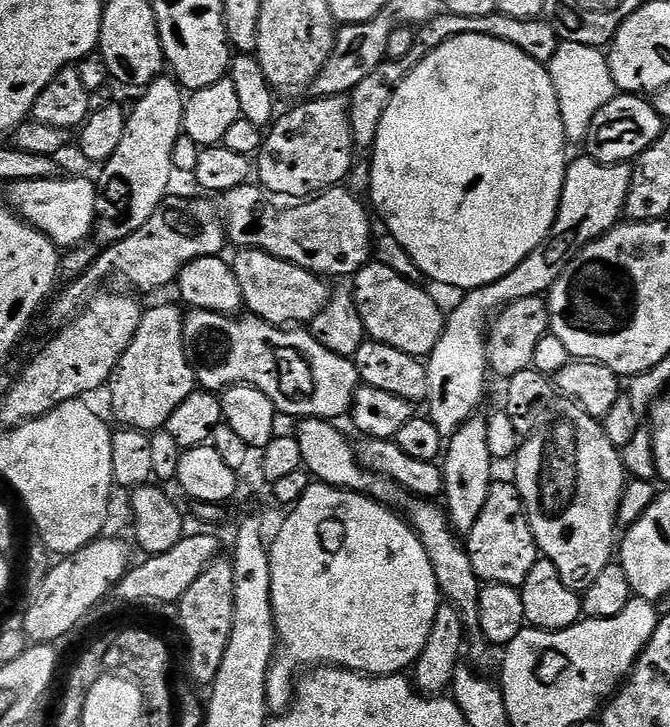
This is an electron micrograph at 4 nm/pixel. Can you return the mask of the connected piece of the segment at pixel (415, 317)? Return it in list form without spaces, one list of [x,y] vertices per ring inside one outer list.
[[[375,262],[363,264],[355,276],[351,277],[350,284],[350,295],[358,306],[365,333],[371,339],[421,358],[426,358],[434,346],[438,346],[446,312],[436,305],[436,300],[427,292],[427,287],[406,282],[406,278],[394,274],[394,270]]]

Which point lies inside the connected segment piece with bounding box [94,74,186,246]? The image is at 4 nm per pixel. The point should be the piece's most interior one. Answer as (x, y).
(135, 180)

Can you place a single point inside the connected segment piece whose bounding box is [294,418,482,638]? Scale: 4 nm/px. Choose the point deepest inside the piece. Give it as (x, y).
(327, 454)

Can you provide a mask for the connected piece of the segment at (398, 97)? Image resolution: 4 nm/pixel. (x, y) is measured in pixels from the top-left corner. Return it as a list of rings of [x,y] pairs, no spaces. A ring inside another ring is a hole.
[[[462,34],[450,38],[442,46],[435,48],[403,82],[396,87],[390,98],[390,106],[386,106],[386,114],[382,114],[382,122],[378,126],[378,138],[371,149],[370,161],[372,190],[371,207],[376,207],[375,215],[384,219],[387,235],[398,238],[402,250],[410,254],[418,270],[424,273],[429,281],[437,280],[448,288],[471,290],[481,288],[490,282],[498,282],[518,262],[522,262],[542,241],[548,237],[552,223],[556,221],[556,211],[562,198],[564,170],[570,156],[564,153],[566,137],[562,126],[562,114],[558,110],[558,94],[554,90],[554,82],[550,78],[547,67],[530,58],[518,46],[510,42],[502,42],[498,38],[490,38],[482,34]]]

